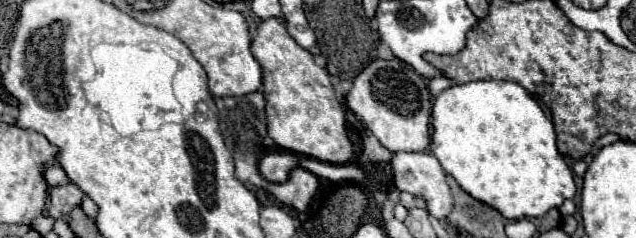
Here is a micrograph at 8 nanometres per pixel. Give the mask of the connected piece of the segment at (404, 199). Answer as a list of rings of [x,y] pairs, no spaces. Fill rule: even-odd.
[[[400,192],[400,204],[404,206],[404,208],[414,208],[414,206],[418,206],[418,208],[426,208],[426,202],[422,200],[422,198],[418,198],[418,196],[412,196],[412,194],[408,194],[408,192]]]

